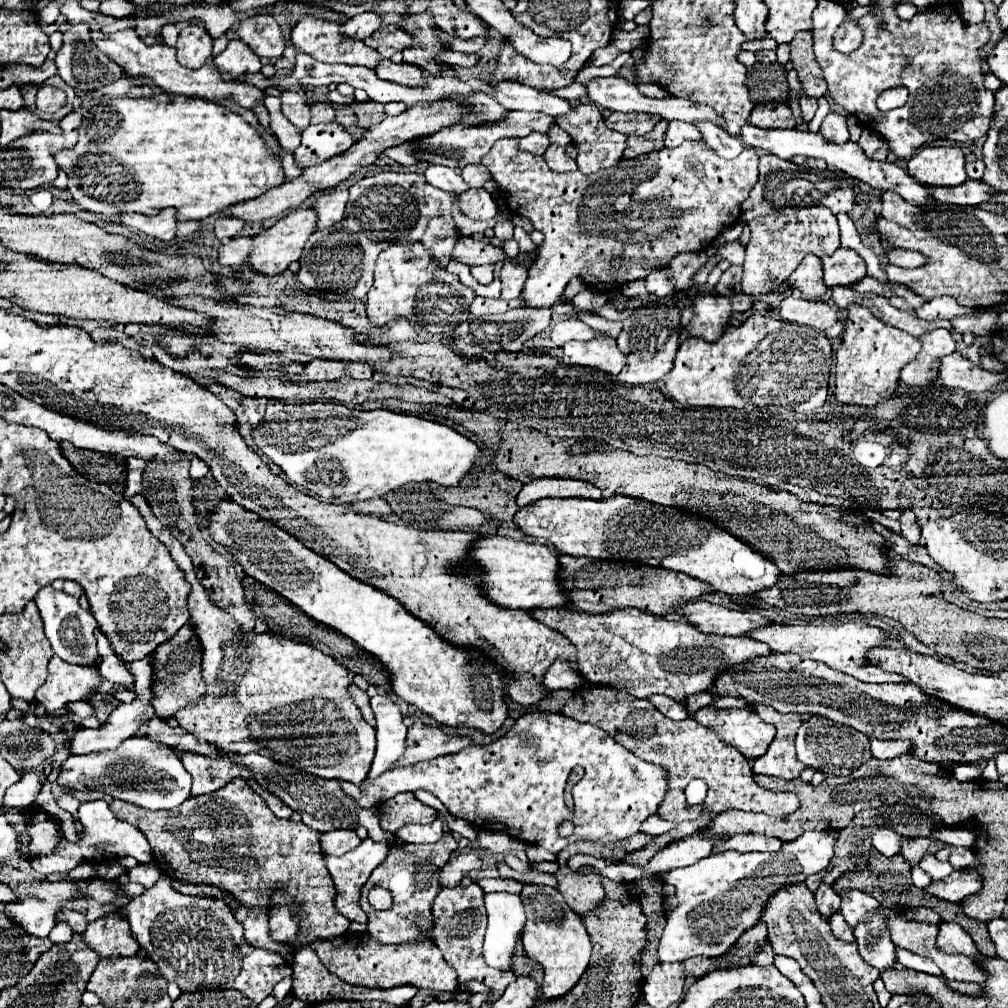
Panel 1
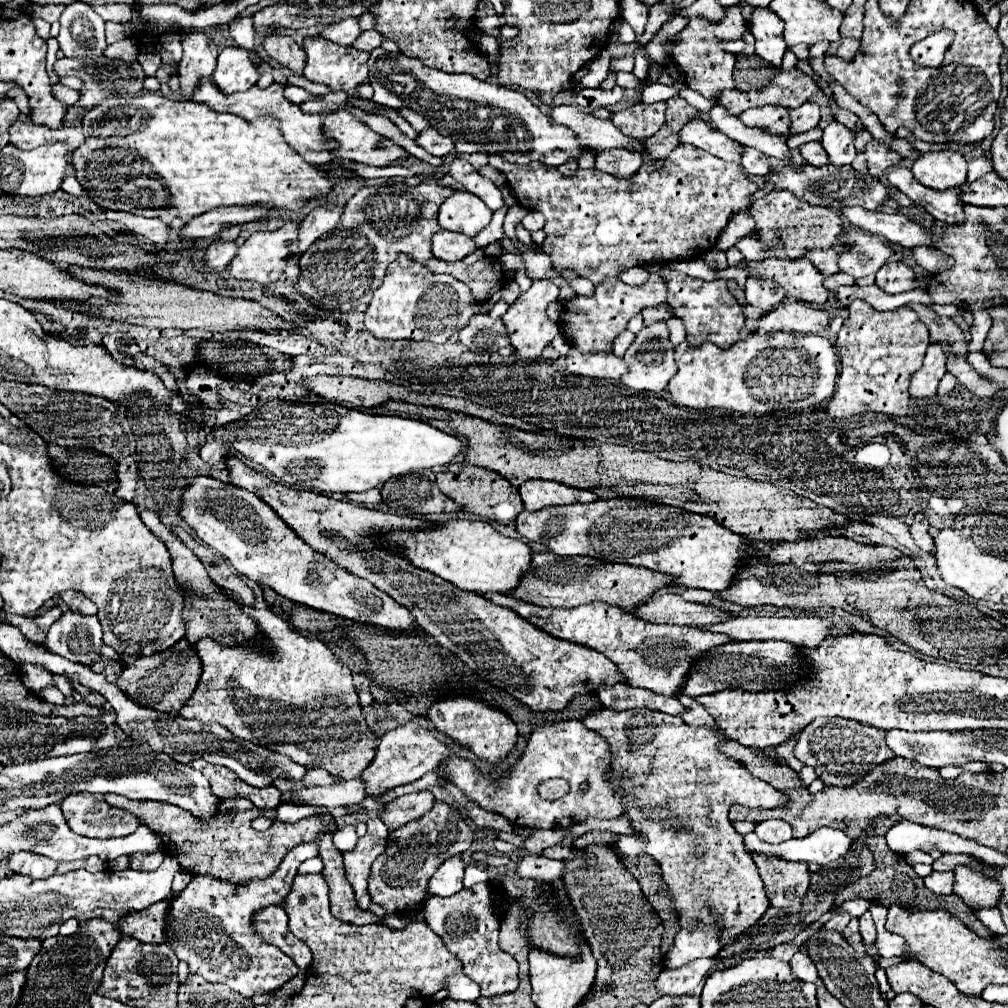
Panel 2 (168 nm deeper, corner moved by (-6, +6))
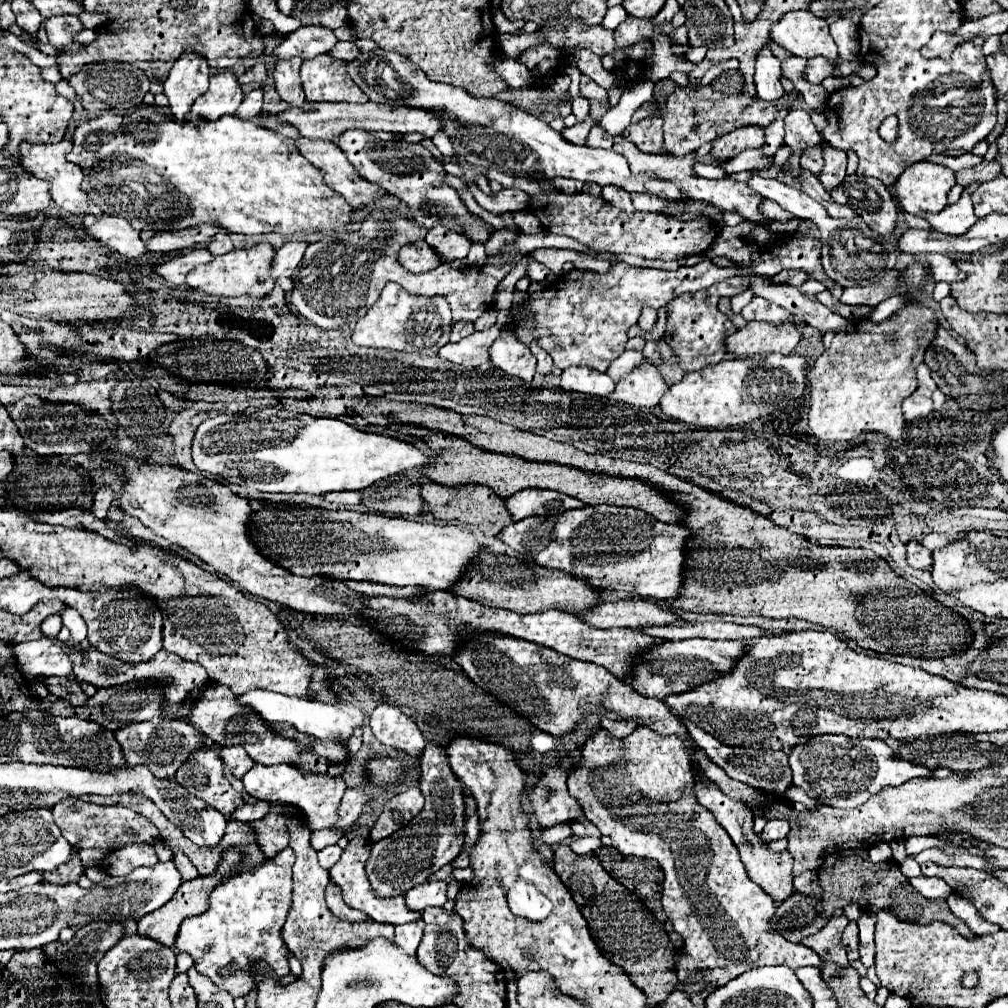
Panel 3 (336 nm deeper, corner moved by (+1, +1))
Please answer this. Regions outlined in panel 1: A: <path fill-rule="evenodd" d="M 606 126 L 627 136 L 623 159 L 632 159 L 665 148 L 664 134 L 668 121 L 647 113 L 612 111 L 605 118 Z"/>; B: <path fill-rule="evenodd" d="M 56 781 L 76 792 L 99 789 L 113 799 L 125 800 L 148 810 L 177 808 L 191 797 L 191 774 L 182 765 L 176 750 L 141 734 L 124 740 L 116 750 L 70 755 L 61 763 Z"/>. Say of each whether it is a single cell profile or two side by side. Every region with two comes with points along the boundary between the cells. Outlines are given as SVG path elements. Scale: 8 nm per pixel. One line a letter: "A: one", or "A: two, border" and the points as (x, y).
A: two, border (662, 118), (649, 131), (641, 135), (630, 134), (627, 136)
B: one

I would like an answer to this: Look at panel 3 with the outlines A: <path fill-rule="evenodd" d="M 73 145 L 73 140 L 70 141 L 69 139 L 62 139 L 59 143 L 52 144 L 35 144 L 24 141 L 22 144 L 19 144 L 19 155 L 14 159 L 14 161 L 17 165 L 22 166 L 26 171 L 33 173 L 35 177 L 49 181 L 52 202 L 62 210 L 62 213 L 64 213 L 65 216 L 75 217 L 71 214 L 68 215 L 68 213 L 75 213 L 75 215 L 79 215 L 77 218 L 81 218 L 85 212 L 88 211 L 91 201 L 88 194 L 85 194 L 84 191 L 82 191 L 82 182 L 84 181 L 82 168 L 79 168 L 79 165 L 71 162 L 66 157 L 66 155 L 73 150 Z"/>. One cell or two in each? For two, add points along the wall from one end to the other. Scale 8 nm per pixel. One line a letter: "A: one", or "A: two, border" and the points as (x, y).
A: one

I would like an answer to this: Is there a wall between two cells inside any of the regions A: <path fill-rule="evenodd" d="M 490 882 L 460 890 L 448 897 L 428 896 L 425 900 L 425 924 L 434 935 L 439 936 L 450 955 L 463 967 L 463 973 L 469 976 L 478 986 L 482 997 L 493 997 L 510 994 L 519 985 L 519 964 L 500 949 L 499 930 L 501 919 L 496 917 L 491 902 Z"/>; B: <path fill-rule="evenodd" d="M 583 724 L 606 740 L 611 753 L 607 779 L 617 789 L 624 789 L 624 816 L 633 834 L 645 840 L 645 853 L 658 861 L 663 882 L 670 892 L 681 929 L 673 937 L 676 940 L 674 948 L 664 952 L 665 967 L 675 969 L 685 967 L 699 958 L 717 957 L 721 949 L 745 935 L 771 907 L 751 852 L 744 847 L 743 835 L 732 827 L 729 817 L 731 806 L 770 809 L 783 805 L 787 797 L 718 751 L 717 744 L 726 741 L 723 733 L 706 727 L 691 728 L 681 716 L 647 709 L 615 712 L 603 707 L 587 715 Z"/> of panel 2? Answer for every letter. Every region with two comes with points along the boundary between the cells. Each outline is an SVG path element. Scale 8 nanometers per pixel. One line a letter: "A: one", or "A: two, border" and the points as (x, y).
A: one
B: two, border (681, 928), (691, 930), (698, 924), (714, 924), (720, 931), (721, 948)

